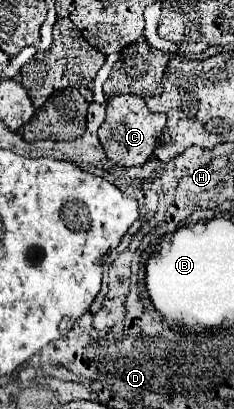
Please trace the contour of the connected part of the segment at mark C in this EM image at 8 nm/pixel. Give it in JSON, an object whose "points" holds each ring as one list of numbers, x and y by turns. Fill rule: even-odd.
{"points":[[117,95,107,99,107,119,99,127,99,141,107,153,107,157,121,165,133,167,143,165,153,151,161,145,161,131,165,127,165,115,151,113,145,107,145,99,139,95]]}

